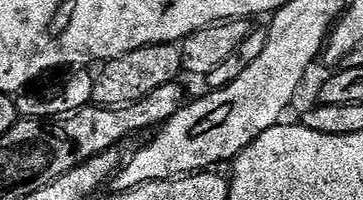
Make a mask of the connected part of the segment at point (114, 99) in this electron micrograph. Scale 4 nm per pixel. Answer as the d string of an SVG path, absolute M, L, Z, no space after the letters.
M180 43L175 44L152 44L143 46L139 50L131 50L114 60L106 60L100 65L101 73L98 71L94 75L95 90L93 91L93 104L103 108L124 108L126 104L134 104L147 94L155 94L159 86L176 84L183 76L183 54L181 53Z

